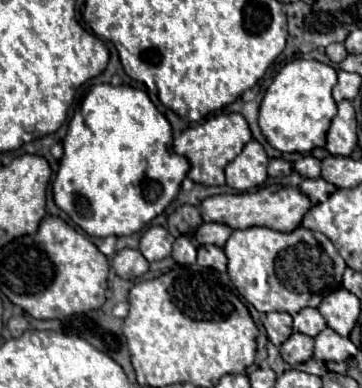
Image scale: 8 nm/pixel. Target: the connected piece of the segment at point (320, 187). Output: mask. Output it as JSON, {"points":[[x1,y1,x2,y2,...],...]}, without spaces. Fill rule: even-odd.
{"points":[[319,177,319,179,303,179,299,189,311,199,313,205,317,205,317,203,323,203,337,187]]}

